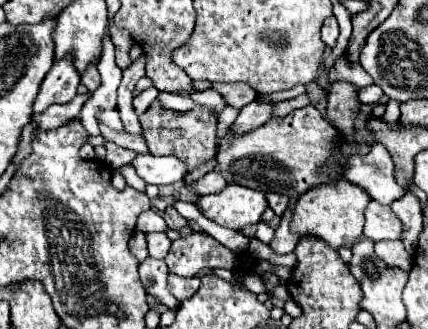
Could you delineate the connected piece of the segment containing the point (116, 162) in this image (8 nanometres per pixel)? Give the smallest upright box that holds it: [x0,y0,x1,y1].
[106,142,138,168]

